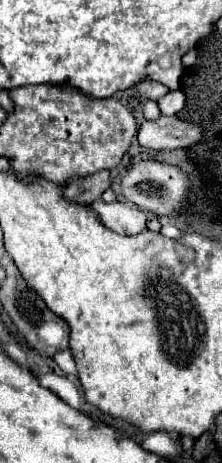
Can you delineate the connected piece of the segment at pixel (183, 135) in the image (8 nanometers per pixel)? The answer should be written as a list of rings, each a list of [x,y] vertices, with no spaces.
[[[161,115],[155,121],[143,121],[137,141],[145,149],[183,149],[195,145],[203,135],[203,129],[195,123],[183,121],[175,115]]]

